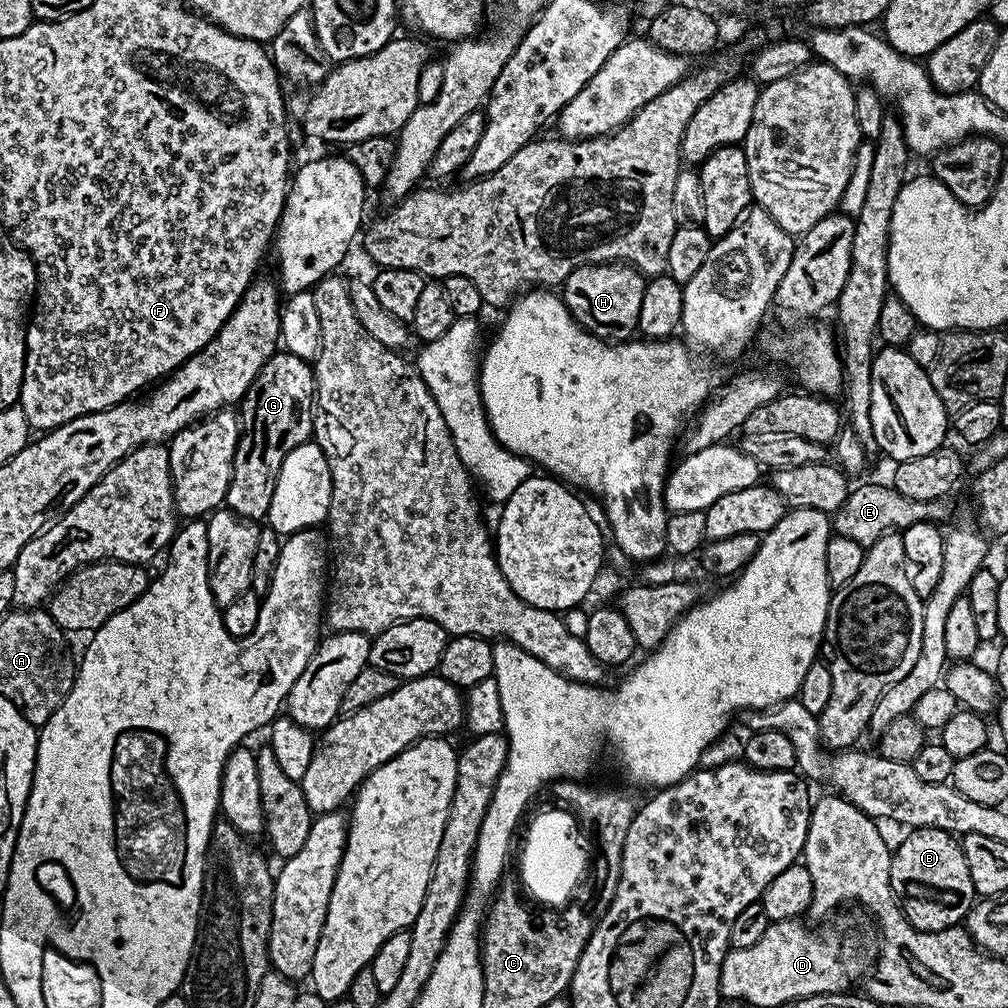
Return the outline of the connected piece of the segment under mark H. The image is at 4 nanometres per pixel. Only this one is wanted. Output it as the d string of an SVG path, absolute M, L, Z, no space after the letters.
M584 264L564 279L562 299L574 319L592 335L600 340L623 342L640 323L645 283L646 277L631 264Z

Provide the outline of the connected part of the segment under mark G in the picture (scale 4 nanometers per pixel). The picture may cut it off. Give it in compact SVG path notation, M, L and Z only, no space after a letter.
M280 350L265 362L238 408L238 419L242 427L232 463L230 486L224 496L227 511L242 517L243 520L253 522L263 521L267 517L270 501L274 498L274 486L278 482L278 474L282 470L282 462L286 454L290 454L290 450L309 443L313 439L315 403L316 373L309 361L298 358L286 350Z

